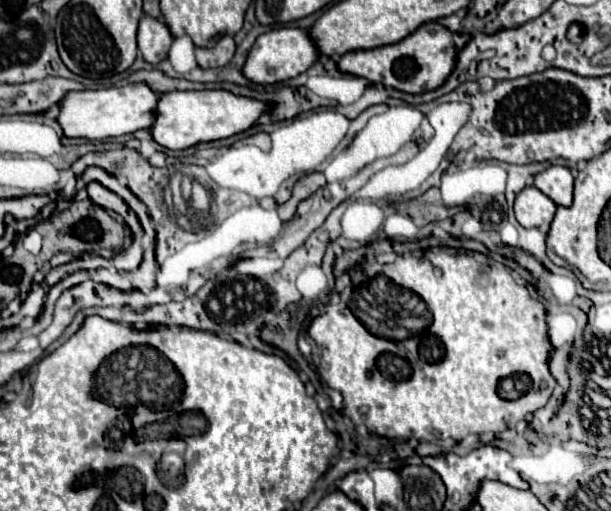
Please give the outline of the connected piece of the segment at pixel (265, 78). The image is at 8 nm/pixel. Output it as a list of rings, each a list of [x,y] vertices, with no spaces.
[[[274,28],[260,34],[244,64],[244,74],[256,84],[274,84],[306,72],[318,58],[318,48],[304,28]]]

